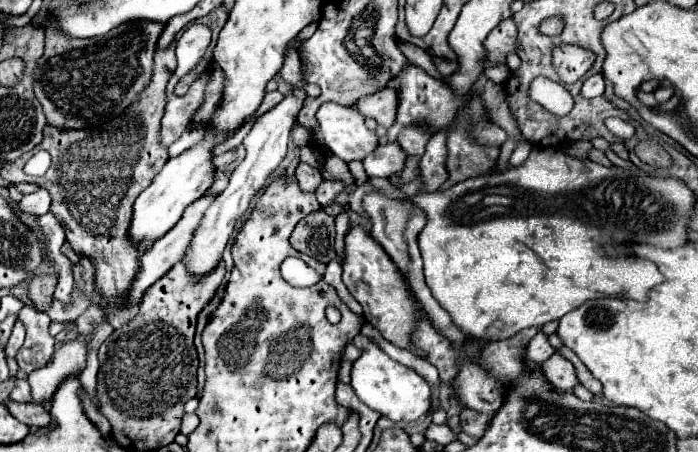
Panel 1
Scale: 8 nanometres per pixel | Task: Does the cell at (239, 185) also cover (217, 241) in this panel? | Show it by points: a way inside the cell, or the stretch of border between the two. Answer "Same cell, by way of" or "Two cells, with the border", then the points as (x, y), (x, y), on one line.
Same cell, by way of (226, 194)

